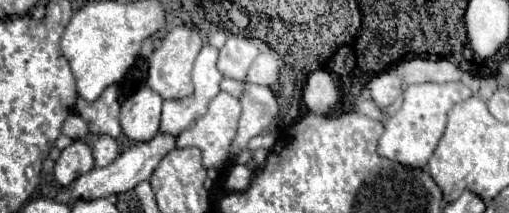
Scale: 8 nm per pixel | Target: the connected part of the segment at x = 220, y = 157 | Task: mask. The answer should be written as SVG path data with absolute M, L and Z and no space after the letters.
M219 93L217 97L211 99L209 111L193 127L185 129L185 133L181 133L177 137L177 147L197 147L203 153L203 167L205 169L221 169L229 159L229 147L231 147L231 141L237 133L239 115L241 115L239 99L231 97L229 93Z

